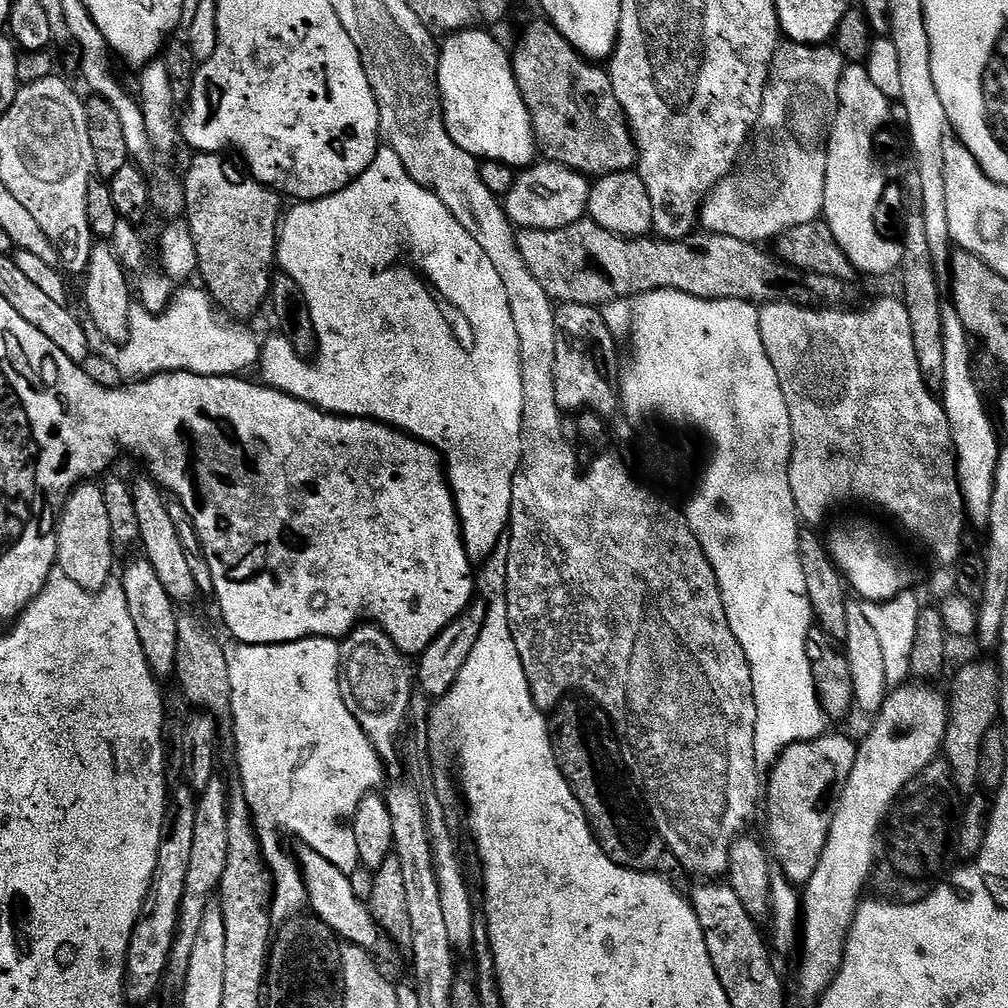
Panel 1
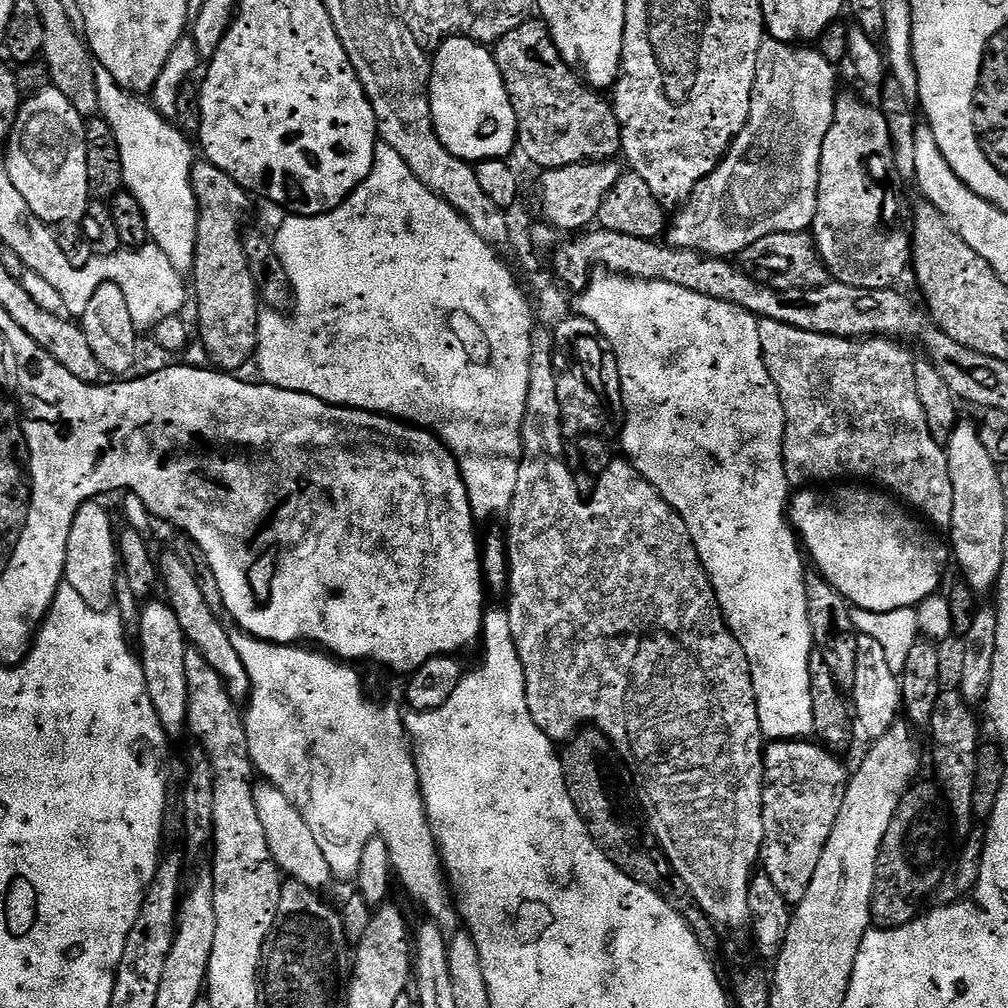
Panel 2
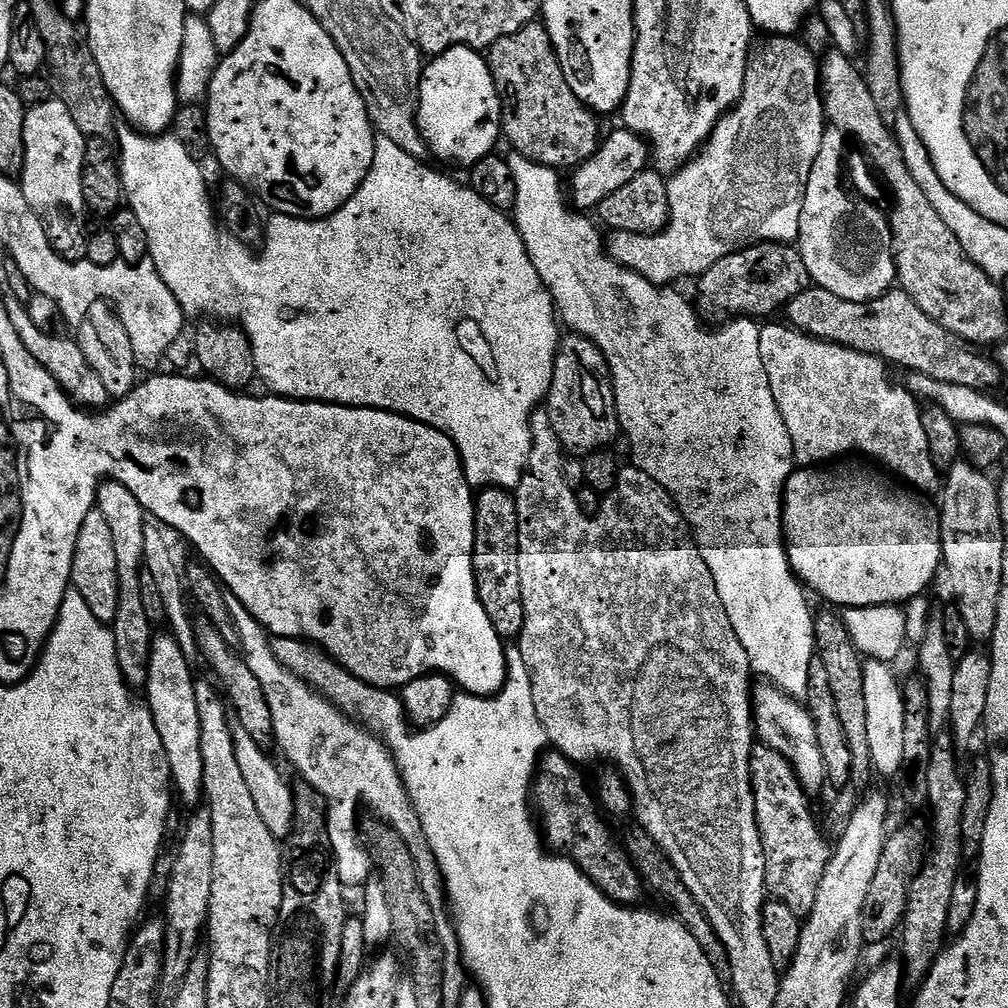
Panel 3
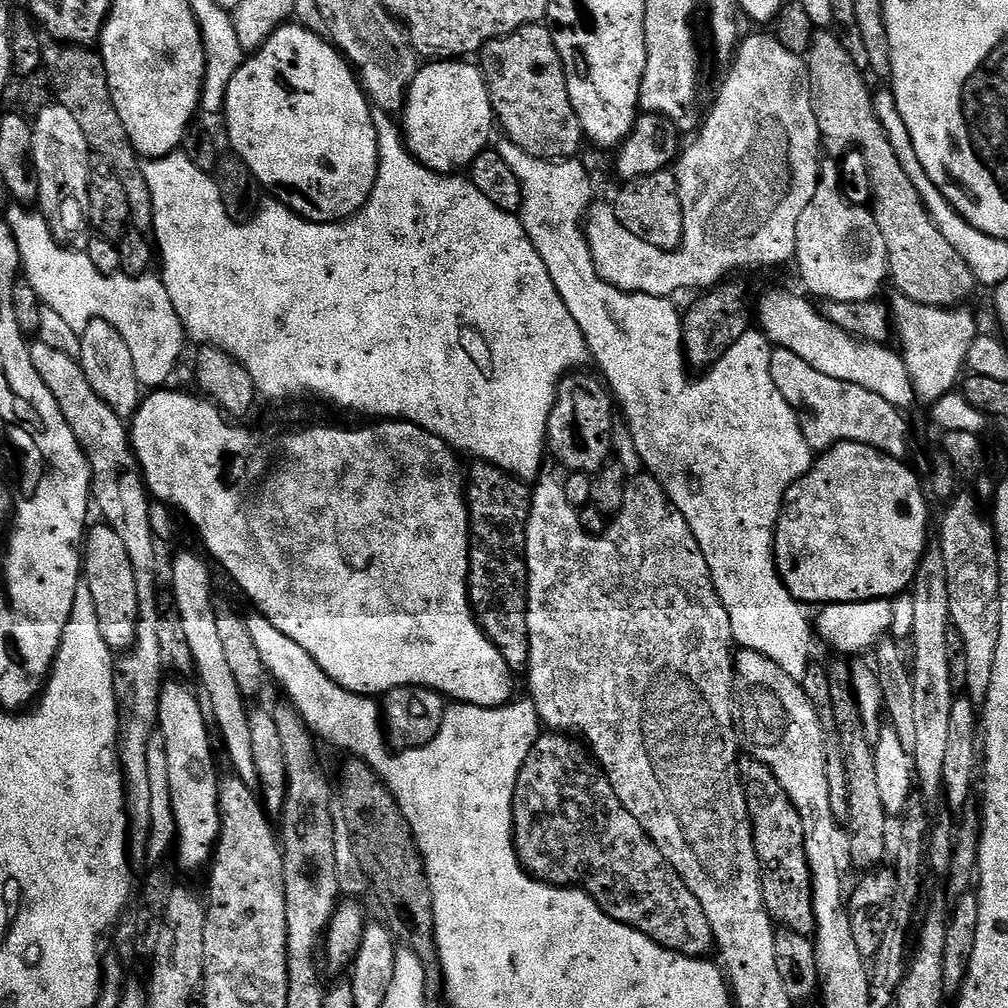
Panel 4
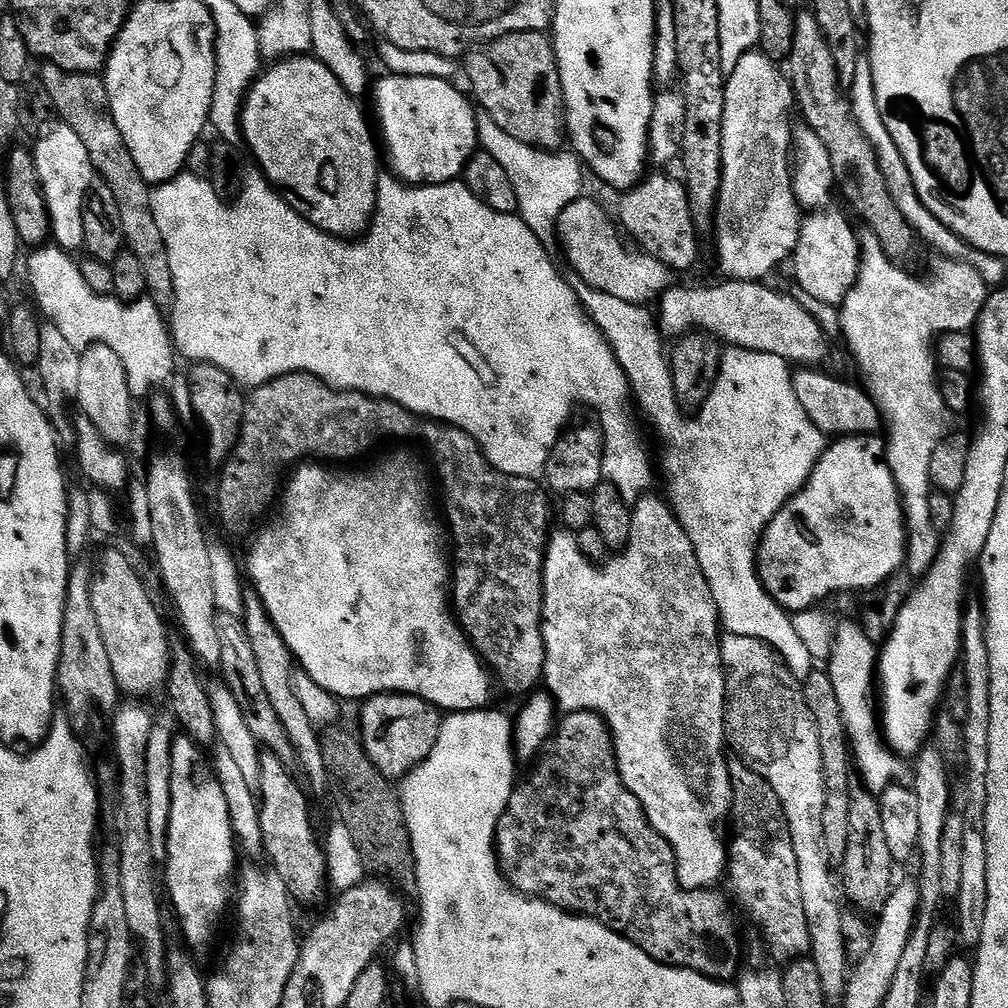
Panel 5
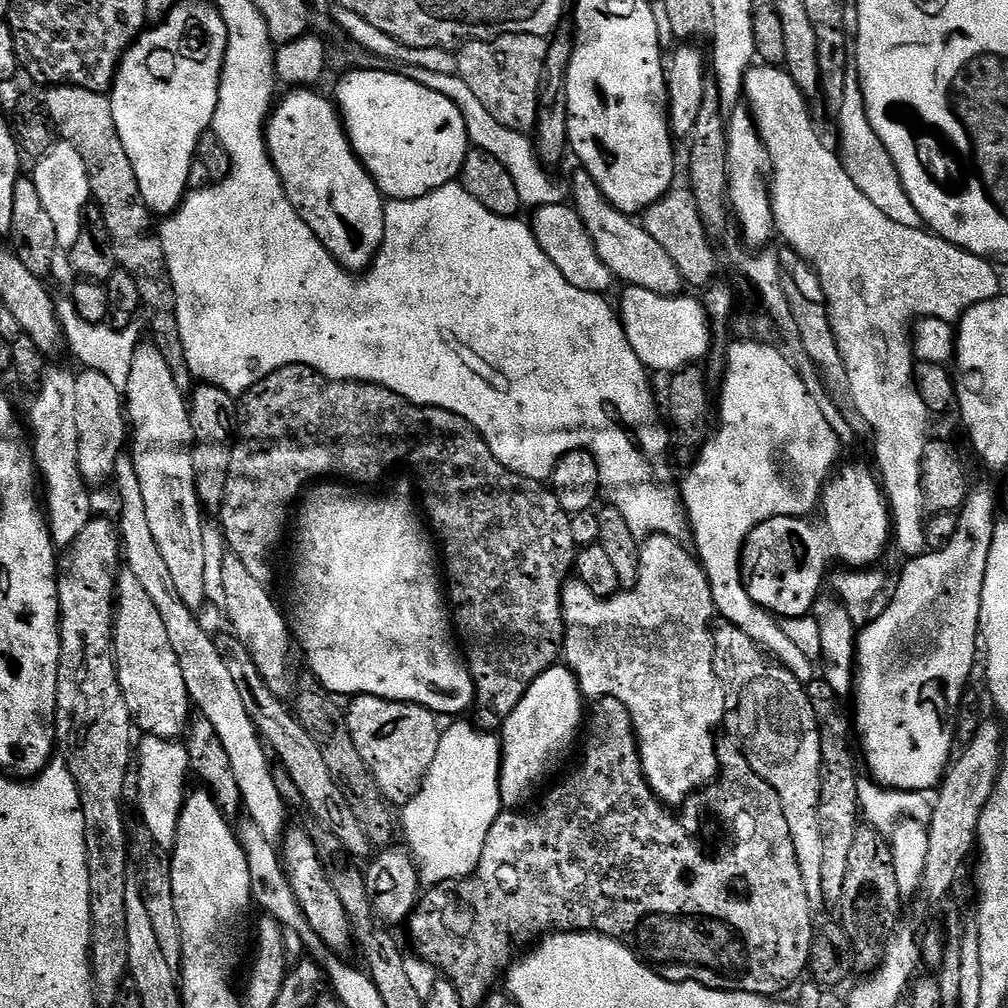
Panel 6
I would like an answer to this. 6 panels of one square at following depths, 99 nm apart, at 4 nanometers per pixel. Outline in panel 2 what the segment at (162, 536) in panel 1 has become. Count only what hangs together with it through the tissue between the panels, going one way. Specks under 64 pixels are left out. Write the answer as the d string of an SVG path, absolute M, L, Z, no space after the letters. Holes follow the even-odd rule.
M168 550L161 556L159 554L158 569L159 583L162 585L162 590L164 588L163 595L166 597L166 603L172 607L174 614L178 617L185 640L191 647L197 648L202 658L206 658L206 662L214 666L214 670L218 670L233 700L247 701L252 694L250 678L246 674L246 666L242 666L242 658L238 658L238 650L234 650L234 642L230 642L229 625L223 624L216 617L219 616L217 609L212 608L210 602L206 602L206 598L202 595L202 586L198 586L198 578L192 573L190 566L182 562L182 558L175 550Z

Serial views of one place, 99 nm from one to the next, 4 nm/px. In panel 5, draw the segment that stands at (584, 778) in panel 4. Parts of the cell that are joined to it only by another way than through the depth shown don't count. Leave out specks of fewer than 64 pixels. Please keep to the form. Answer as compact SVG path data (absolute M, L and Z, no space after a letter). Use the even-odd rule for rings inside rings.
M597 719L596 724L584 724L580 728L580 744L556 744L547 745L544 756L544 808L516 808L510 806L502 814L502 818L496 827L496 854L502 865L502 871L508 877L509 884L523 892L526 896L543 898L549 904L565 908L567 912L574 912L582 916L591 916L592 919L602 922L607 928L613 928L619 936L624 936L634 946L641 948L646 955L654 958L659 964L665 964L671 968L685 968L694 970L711 980L732 982L737 979L741 971L740 965L740 940L736 937L736 920L728 909L728 900L720 893L720 890L689 890L680 887L680 881L676 877L676 855L674 850L650 826L646 818L644 808L630 794L630 790L622 782L618 762L616 761L616 747L612 741L612 732L608 729L605 720Z

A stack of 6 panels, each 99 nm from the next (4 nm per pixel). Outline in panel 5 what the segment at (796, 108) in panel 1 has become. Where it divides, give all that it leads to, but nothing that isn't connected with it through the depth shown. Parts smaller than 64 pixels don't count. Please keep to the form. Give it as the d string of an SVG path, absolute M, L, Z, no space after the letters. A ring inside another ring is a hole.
M753 50L747 52L742 59L738 62L738 66L732 72L727 73L728 85L726 86L726 114L722 114L722 186L720 187L720 200L716 203L716 223L714 225L714 233L716 232L716 244L720 247L720 268L725 273L723 274L730 280L754 280L757 282L763 281L764 276L768 276L780 263L787 261L792 253L796 250L796 243L800 237L800 226L802 223L802 209L800 203L796 201L796 191L792 185L792 173L794 171L794 123L792 124L792 112L794 116L794 109L796 108L796 95L792 93L792 84L789 82L787 75L782 71L781 65L777 61L772 60L771 57L766 55L764 51ZM588 194L581 195L562 210L556 235L569 266L581 276L579 279L602 294L614 294L614 298L622 298L622 302L647 305L648 300L655 301L673 283L673 273L661 260L624 245L625 237L618 231L613 217L611 220L607 210Z

